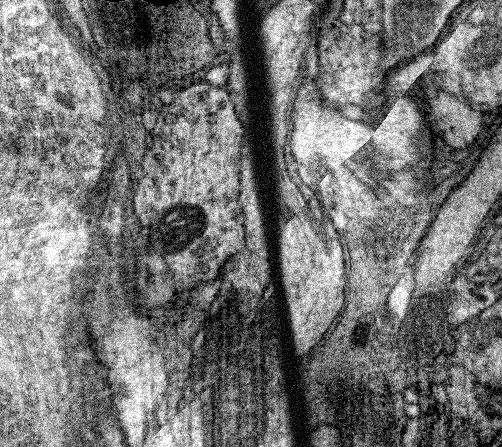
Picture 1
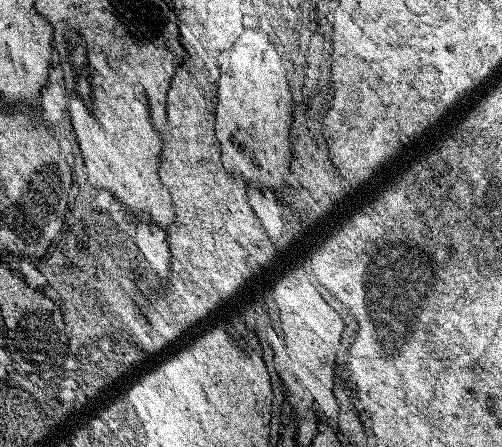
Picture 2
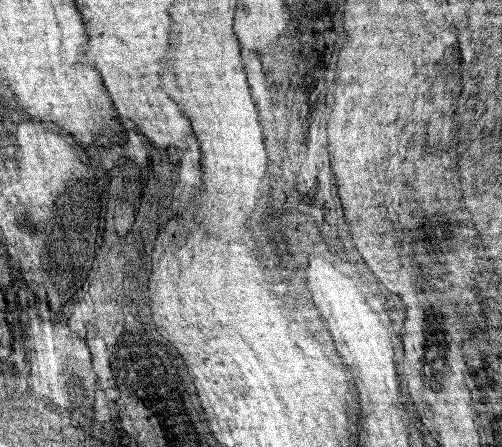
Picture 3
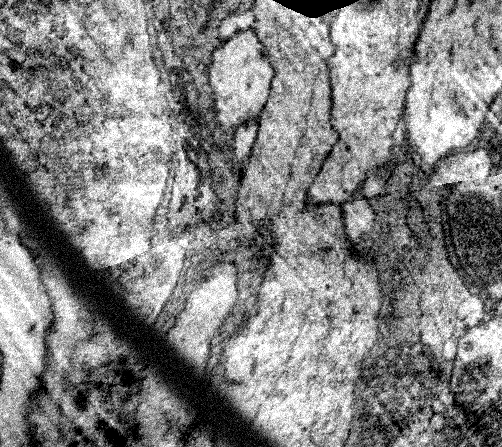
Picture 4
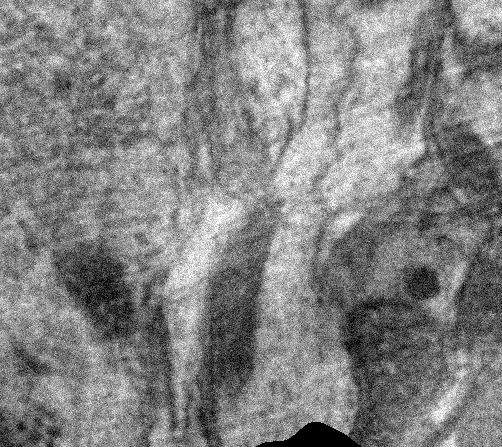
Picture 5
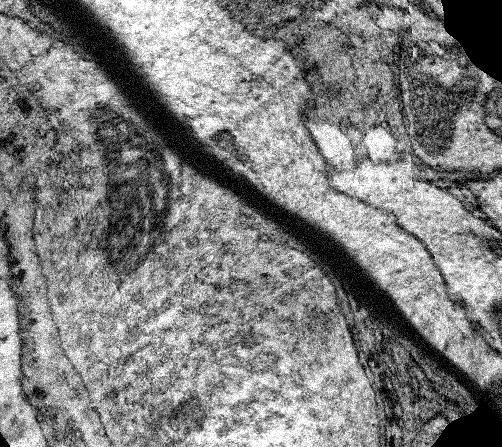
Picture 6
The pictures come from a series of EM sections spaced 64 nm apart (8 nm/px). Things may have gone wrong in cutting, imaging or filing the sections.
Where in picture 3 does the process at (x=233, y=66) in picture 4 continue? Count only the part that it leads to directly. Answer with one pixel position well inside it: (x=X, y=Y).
(x=261, y=18)

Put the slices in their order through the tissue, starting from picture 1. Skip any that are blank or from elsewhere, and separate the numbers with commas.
1, 5, 2, 6, 4, 3

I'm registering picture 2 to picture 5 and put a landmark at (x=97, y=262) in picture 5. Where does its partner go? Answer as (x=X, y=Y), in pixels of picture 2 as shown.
(x=394, y=263)

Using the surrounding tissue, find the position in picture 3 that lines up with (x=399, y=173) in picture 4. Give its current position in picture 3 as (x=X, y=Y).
(x=110, y=135)

